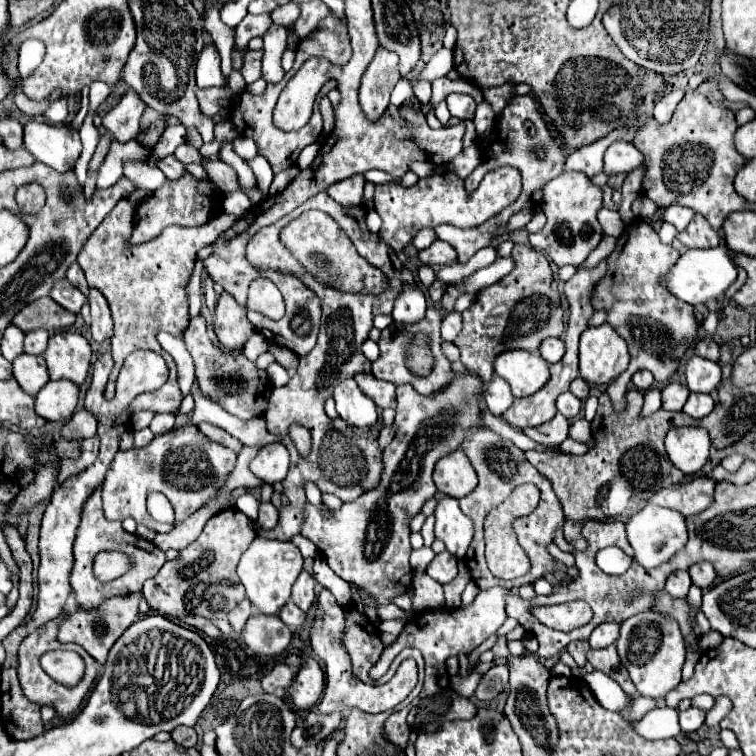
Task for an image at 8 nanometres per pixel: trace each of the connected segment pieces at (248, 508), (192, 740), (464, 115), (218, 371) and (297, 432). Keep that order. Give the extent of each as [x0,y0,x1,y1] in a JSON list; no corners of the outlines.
[[236,493,259,521],[172,727,196,747],[446,93,476,121],[184,315,268,419],[290,425,310,455]]

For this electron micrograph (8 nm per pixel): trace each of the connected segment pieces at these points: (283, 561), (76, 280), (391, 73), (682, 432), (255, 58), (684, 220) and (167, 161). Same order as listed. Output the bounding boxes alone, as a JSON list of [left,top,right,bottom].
[[238,537,302,615],[66,263,88,291],[360,47,400,119],[666,427,710,475],[240,51,264,83],[664,205,696,231],[156,155,186,179]]

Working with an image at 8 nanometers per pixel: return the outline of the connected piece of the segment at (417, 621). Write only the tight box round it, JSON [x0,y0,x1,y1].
[370,587,512,689]

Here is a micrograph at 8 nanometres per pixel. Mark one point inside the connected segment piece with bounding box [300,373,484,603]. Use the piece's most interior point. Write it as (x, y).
(368, 541)

